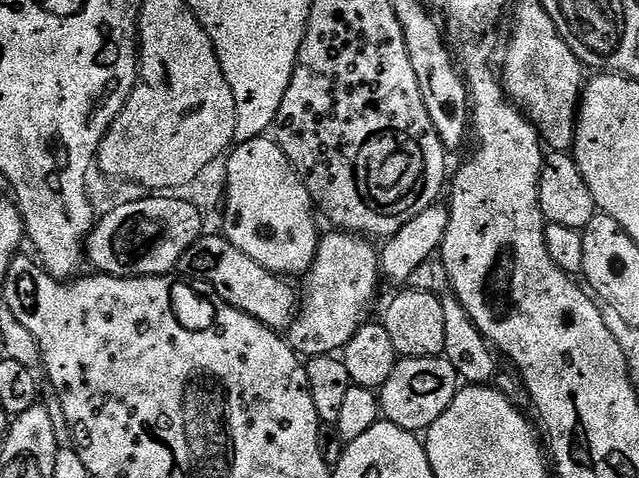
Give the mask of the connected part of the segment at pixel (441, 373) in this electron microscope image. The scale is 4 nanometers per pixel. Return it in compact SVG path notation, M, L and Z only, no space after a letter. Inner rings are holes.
M443 356L438 358L400 358L394 372L390 372L390 380L386 380L386 384L381 386L378 391L380 409L383 417L387 421L393 422L398 428L413 432L427 432L434 424L434 420L438 420L438 416L442 416L442 412L446 412L446 408L450 408L450 400L454 400L456 391L460 389L461 385L462 380L458 376L458 372L454 372L454 364L450 364L448 358Z

